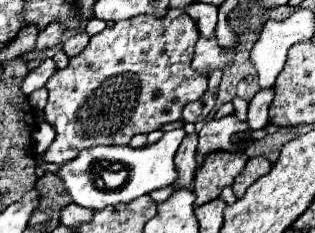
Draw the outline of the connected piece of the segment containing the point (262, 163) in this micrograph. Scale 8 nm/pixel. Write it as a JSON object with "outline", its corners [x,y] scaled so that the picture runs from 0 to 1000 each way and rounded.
{"outline":[[[800,674],[800,682],[787,682],[781,725],[749,760],[749,777],[743,777],[743,794],[737,794],[743,837],[762,854],[762,845],[781,828],[781,811],[787,811],[813,768],[825,768],[832,751],[844,751],[857,725],[863,725],[863,700],[857,700],[844,674]]]}

